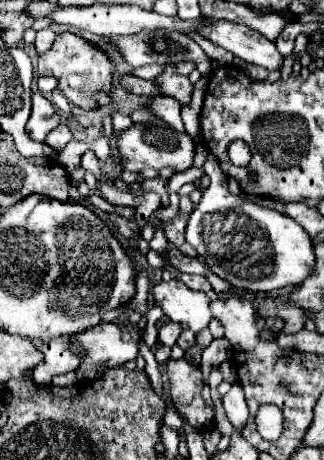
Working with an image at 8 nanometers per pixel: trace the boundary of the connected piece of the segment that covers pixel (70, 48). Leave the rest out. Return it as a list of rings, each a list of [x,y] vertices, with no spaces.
[[[67,31],[57,35],[53,47],[47,53],[39,55],[39,75],[57,77],[59,79],[57,87],[67,97],[67,101],[85,111],[107,107],[113,103],[111,87],[115,77],[115,63],[103,53],[103,49],[75,33]]]

